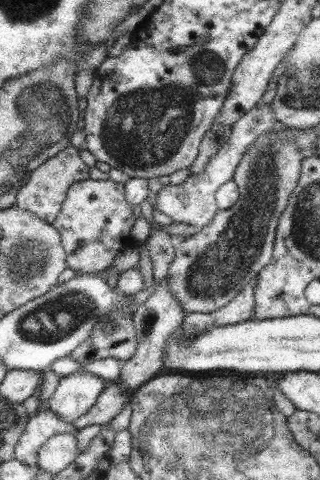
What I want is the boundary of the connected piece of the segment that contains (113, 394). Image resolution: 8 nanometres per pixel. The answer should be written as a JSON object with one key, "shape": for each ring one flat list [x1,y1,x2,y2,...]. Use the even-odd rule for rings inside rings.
{"shape":[[116,385,108,387,100,394,98,403,94,405,90,413,73,423,75,429,80,430,84,427,90,427,90,425,98,424,102,426,110,423,121,412,121,409,129,403,130,395,130,392,124,391]]}

